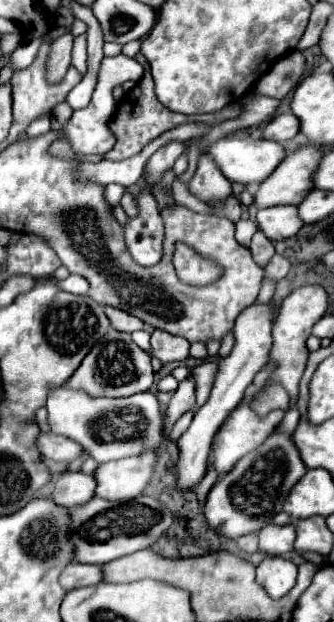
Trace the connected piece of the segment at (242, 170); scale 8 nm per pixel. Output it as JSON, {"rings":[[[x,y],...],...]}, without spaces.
{"rings":[[[248,131],[228,133],[226,137],[222,137],[216,143],[206,147],[206,155],[212,157],[212,161],[222,171],[222,175],[228,177],[230,181],[236,181],[236,183],[260,183],[260,181],[264,181],[280,165],[284,153],[286,151],[280,143],[252,139]]]}

